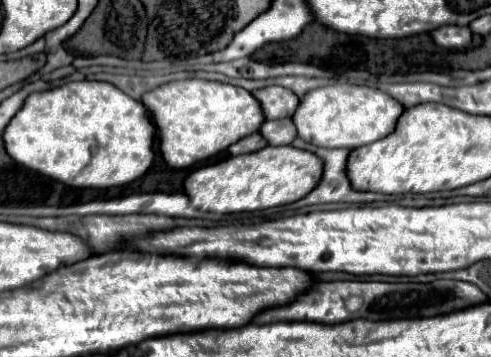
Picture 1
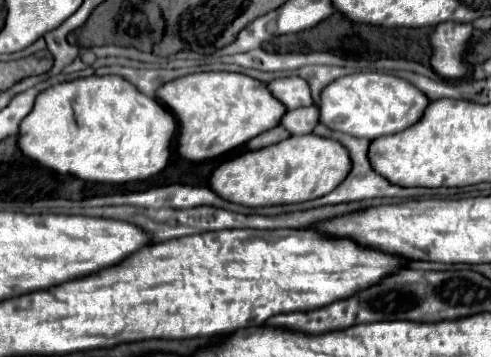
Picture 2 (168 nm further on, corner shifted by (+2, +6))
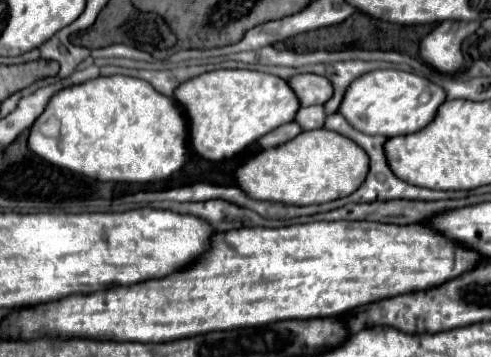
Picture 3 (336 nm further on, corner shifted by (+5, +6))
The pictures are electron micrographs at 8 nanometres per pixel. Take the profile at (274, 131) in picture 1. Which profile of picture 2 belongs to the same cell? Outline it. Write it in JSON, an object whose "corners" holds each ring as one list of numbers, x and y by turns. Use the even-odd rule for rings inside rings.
{"corners":[[316,106,288,110,280,120,280,126,284,126,292,136,310,134,316,124,318,124,318,108]]}

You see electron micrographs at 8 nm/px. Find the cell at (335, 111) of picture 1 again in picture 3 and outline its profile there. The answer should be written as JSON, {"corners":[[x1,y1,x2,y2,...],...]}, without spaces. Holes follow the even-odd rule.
{"corners":[[373,70,369,74,363,74,361,78,357,78,357,82,353,82,353,86,349,86,339,112,345,114,353,128,365,134,381,134,393,138,423,130,435,118,445,98,447,94,441,86,413,72]]}

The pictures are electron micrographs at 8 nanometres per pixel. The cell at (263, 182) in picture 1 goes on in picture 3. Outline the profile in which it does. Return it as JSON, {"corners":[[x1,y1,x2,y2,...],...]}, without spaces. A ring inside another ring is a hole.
{"corners":[[325,128,301,132,297,138,263,150,237,170,239,188,257,200,275,200,295,206,323,204,353,194,369,172,367,152,353,140]]}

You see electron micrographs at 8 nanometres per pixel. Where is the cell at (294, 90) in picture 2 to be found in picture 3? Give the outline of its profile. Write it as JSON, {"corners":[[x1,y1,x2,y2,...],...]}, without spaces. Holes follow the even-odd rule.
{"corners":[[297,74,289,80,289,86,295,90,301,106,325,104,333,96,333,84,317,74]]}

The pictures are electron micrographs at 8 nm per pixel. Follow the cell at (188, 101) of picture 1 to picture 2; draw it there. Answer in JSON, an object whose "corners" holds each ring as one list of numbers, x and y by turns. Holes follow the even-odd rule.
{"corners":[[198,72,166,82,156,92,158,100,174,114,178,124,176,150,184,160,202,162,218,158,244,142,280,124,286,108,266,88,236,72]]}

